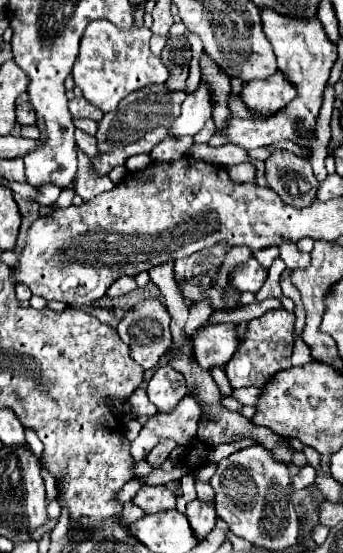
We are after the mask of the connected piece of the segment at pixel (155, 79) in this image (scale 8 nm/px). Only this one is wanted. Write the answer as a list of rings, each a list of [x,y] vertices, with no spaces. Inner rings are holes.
[[[109,21],[89,23],[81,39],[79,57],[73,65],[73,79],[75,85],[81,87],[83,97],[103,113],[109,113],[115,111],[117,103],[131,91],[153,83],[165,83],[169,79],[169,71],[161,59],[151,53],[149,37],[151,31],[147,27],[131,27],[129,31],[121,31]]]

